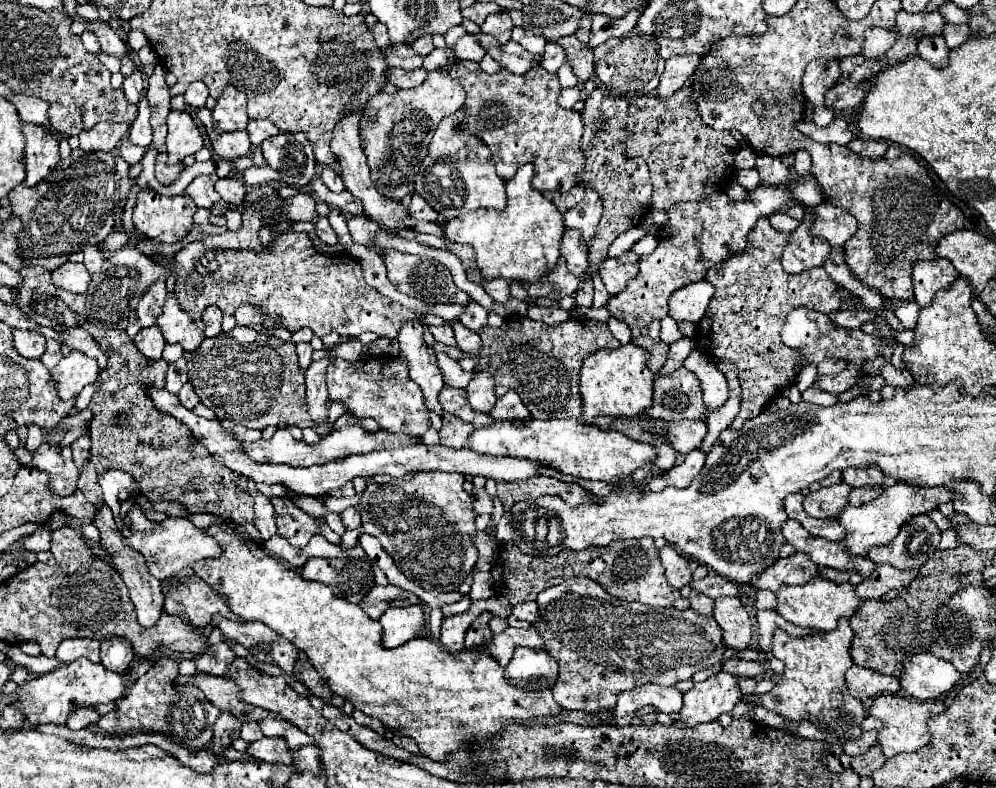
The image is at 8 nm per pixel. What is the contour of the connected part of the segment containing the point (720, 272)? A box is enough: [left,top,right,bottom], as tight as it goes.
[696,217,842,429]

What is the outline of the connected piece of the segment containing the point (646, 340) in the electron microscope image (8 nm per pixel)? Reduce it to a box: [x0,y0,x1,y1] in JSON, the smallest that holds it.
[632,335,668,373]

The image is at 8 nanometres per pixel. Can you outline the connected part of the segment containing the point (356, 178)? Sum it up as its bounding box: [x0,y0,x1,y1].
[332,115,414,231]

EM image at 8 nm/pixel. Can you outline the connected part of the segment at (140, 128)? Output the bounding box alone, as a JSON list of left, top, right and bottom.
[128,97,152,147]

